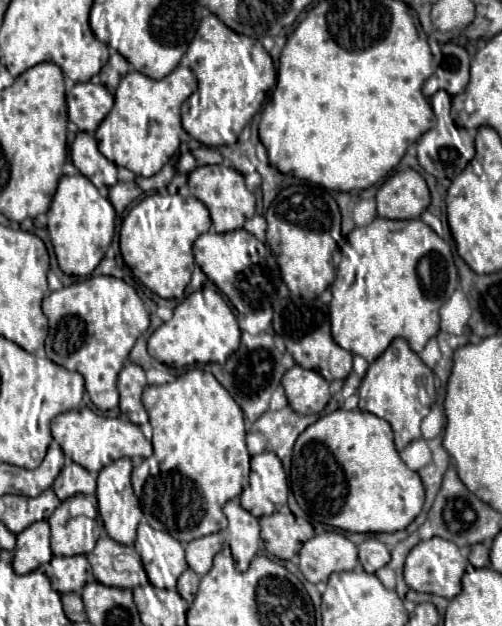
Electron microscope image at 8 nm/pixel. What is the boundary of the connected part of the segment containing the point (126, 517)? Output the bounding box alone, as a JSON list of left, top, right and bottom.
[95,457,143,545]

